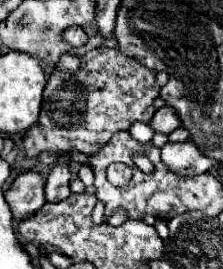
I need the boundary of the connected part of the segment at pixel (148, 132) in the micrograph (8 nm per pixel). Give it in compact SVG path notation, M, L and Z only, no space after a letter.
M134 122L129 129L129 133L138 142L148 143L152 139L152 135L154 135L154 129L150 125L146 125L146 123Z

